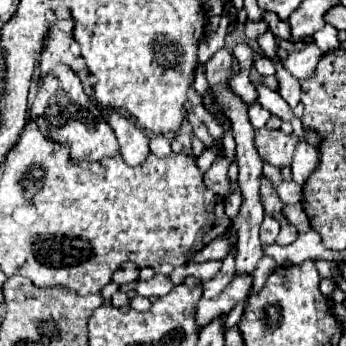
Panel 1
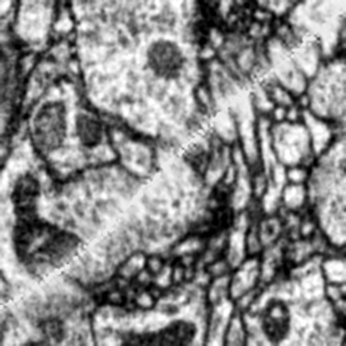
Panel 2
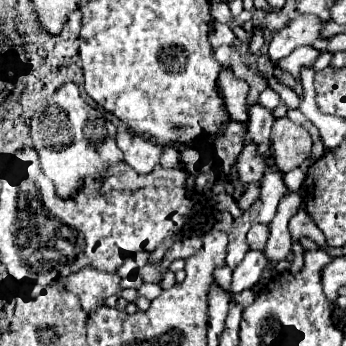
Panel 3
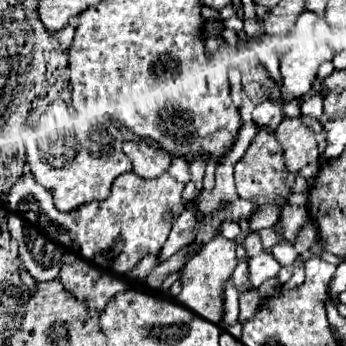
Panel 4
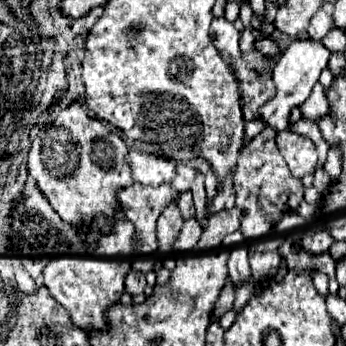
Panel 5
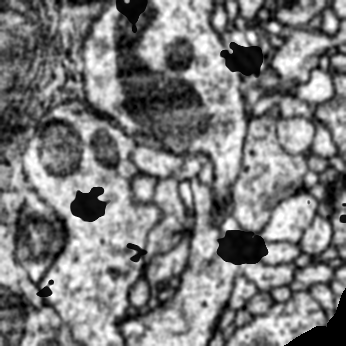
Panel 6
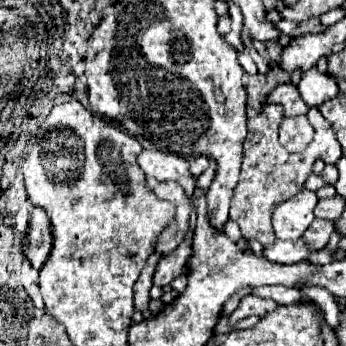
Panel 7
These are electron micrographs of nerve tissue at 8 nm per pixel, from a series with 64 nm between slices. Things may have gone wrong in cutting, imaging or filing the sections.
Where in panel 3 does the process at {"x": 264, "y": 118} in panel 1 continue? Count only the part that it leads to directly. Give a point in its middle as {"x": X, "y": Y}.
{"x": 270, "y": 100}

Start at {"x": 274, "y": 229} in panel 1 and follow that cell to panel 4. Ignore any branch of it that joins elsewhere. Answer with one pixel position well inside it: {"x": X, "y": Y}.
{"x": 254, "y": 246}

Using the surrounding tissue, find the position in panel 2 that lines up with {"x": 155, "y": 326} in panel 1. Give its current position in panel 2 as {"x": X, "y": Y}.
{"x": 159, "y": 323}

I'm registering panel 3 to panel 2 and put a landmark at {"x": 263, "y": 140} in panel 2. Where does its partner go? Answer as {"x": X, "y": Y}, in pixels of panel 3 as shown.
{"x": 259, "y": 143}

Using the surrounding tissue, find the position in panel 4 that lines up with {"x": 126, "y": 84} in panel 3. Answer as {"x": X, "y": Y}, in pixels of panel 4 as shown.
{"x": 116, "y": 95}

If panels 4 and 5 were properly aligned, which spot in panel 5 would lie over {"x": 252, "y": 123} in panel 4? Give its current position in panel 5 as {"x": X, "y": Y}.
{"x": 251, "y": 130}

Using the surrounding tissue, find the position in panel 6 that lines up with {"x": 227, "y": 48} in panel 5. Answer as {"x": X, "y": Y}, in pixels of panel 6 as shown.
{"x": 225, "y": 37}

